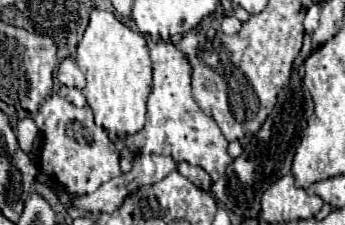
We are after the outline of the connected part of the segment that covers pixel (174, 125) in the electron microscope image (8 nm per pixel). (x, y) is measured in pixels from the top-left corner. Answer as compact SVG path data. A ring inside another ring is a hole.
M158 42L150 50L152 68L154 68L154 86L148 98L148 120L146 126L126 138L126 146L132 152L148 152L148 154L164 154L172 156L178 162L188 162L192 166L204 168L212 182L216 182L226 168L230 166L232 158L228 154L228 142L222 138L218 124L202 112L202 108L194 102L190 90L190 62L186 62L186 54L172 42Z

